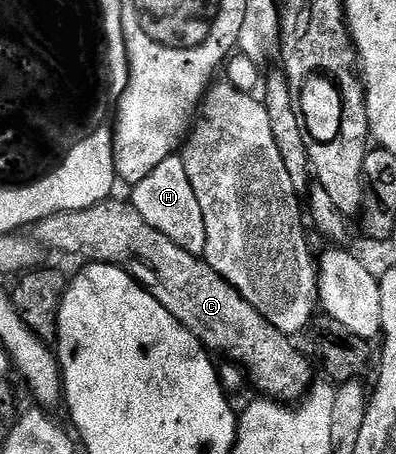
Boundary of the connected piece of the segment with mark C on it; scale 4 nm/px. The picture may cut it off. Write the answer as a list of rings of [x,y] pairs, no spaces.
[[[117,200],[100,201],[86,209],[51,215],[32,226],[31,236],[46,250],[58,249],[61,253],[82,257],[82,262],[121,266],[124,273],[130,273],[150,295],[159,299],[159,303],[163,303],[163,307],[167,307],[167,311],[171,311],[171,315],[175,315],[175,319],[179,319],[179,323],[187,327],[191,335],[200,339],[206,349],[218,349],[229,356],[226,358],[230,362],[240,365],[251,385],[253,381],[254,387],[261,392],[258,394],[282,403],[300,402],[314,384],[315,376],[308,359],[293,346],[294,338],[267,323],[263,315],[259,315],[259,311],[251,307],[243,295],[239,295],[235,286],[228,285],[198,254],[183,251],[183,247],[171,243],[167,235],[155,231],[155,227],[151,227],[151,223],[147,223],[147,219],[143,219],[143,215],[139,215],[137,208],[128,200]]]

